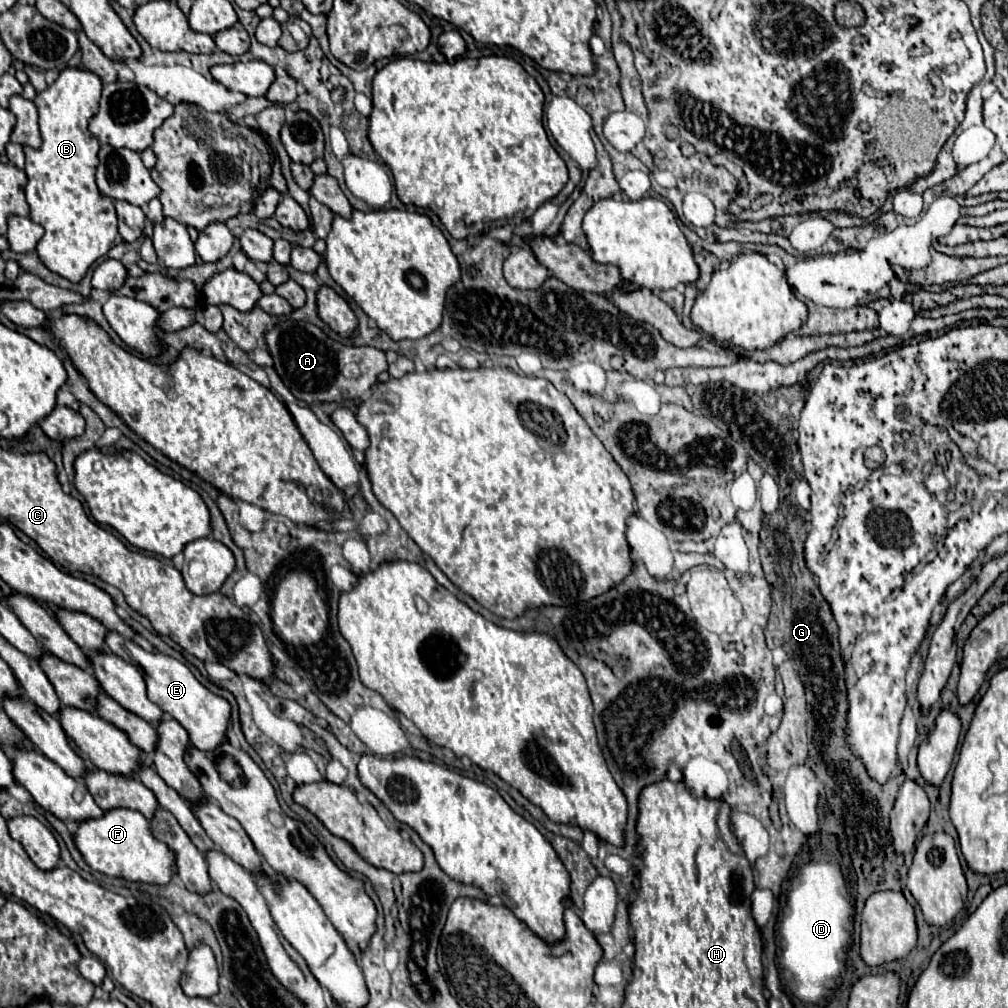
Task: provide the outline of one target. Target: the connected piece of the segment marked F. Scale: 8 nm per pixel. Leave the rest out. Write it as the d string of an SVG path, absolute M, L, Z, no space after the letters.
M109 809L103 817L83 819L77 823L77 831L73 835L73 843L87 861L87 865L99 873L107 873L113 877L123 877L129 881L143 883L167 883L173 877L173 851L153 837L149 829L149 821L135 813L133 809Z

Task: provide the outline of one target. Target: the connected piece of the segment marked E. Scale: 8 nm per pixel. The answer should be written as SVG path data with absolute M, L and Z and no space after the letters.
M107 631L105 645L115 655L123 657L123 661L137 665L141 669L143 679L147 683L147 697L155 705L159 705L163 713L175 717L185 727L191 743L197 749L215 751L215 747L223 743L227 727L229 727L229 715L231 715L229 703L223 697L217 697L209 689L205 689L181 661L177 661L177 659L173 659L161 651L155 651L155 653L145 651L141 645L119 635L117 631Z

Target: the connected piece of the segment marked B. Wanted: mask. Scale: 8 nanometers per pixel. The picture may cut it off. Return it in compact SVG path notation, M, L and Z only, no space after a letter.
M63 69L59 77L55 79L53 85L49 85L45 91L37 93L35 97L35 107L39 111L39 129L41 129L41 149L31 149L25 147L25 173L27 173L27 203L31 207L29 217L39 223L45 229L45 235L37 243L37 255L43 261L47 269L53 273L61 275L63 279L71 283L79 283L87 269L107 255L107 251L115 245L115 239L119 235L117 231L117 213L115 205L111 199L101 197L97 185L95 185L95 169L97 169L97 151L99 151L99 141L97 137L89 131L89 121L95 117L99 109L99 99L101 99L101 79L93 71L79 71L79 69Z

